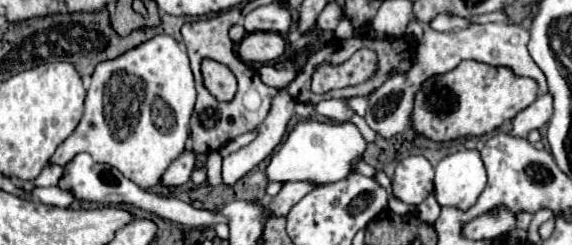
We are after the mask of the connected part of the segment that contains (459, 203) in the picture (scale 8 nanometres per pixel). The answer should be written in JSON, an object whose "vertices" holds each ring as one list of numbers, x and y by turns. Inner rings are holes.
{"vertices":[[457,151,447,155,435,167,435,199,441,207,467,211,479,199,487,175,479,151]]}

